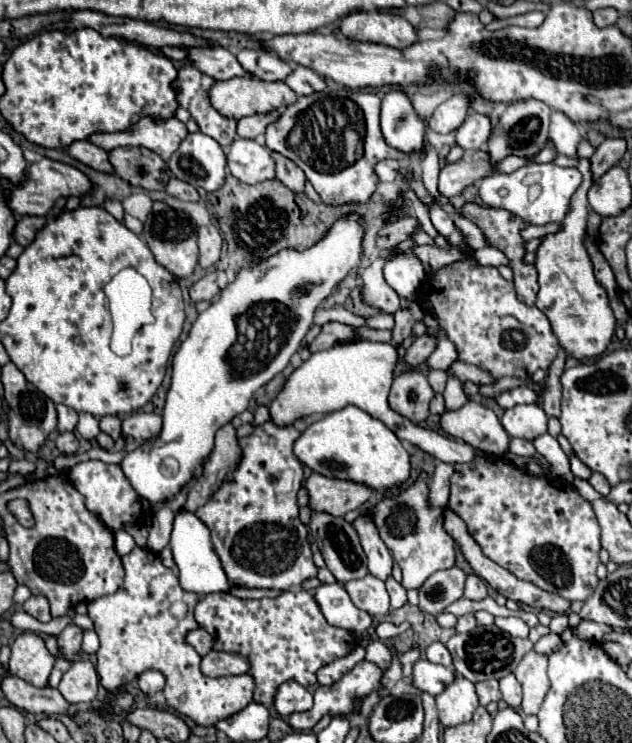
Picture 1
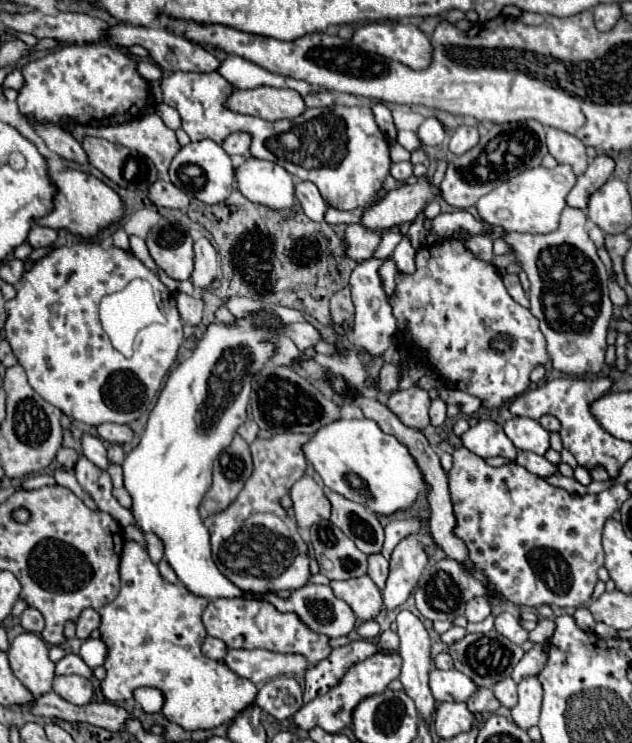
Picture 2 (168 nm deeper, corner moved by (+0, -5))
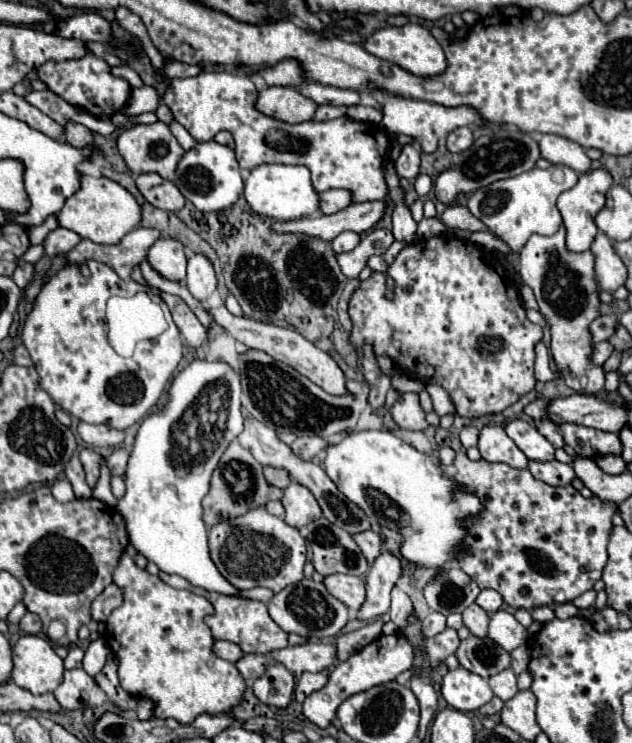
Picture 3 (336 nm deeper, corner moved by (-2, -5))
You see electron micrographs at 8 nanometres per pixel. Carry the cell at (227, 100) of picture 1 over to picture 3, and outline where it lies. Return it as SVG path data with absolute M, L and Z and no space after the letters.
M268 87L258 93L256 109L284 123L304 123L314 117L318 105L294 87Z

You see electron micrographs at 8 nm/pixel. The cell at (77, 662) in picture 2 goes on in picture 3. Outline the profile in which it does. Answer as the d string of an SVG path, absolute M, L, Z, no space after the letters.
M72 647L72 649L68 651L68 657L64 659L64 667L66 667L66 669L82 667L82 659L84 659L84 649L80 649L80 647Z

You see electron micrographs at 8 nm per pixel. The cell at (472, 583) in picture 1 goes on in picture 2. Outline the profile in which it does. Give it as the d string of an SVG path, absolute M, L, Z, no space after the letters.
M488 595L474 597L474 599L468 601L468 605L466 605L466 619L468 619L470 623L480 623L480 621L484 621L490 613L492 613L492 605L490 605L490 601L488 601Z

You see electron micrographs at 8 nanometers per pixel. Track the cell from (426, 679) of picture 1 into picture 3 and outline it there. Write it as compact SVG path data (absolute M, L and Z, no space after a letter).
M458 667L456 671L448 671L444 675L442 697L458 711L478 711L494 697L494 693L486 679Z

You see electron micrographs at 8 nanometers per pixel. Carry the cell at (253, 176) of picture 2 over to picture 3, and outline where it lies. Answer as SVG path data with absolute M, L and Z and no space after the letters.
M258 165L246 179L244 197L248 205L262 217L276 221L292 221L312 215L320 209L320 195L310 181L310 171L304 165Z

